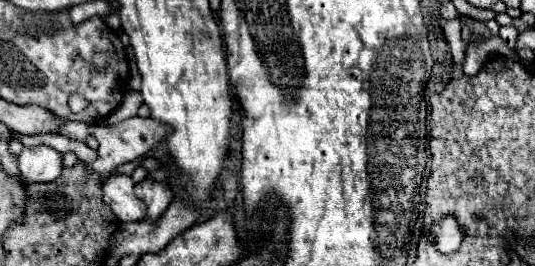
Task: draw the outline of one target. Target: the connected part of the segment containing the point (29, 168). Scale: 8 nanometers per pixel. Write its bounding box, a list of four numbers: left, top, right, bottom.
[17,145,61,183]

